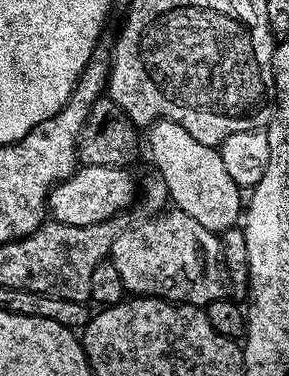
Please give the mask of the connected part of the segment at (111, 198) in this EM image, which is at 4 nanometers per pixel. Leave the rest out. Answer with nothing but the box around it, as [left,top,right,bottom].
[47,165,137,226]

